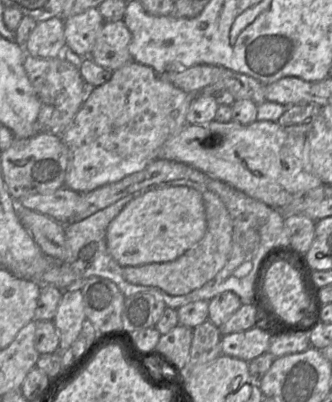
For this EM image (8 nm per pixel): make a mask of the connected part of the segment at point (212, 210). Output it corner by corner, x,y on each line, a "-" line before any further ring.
177,179
163,182
148,192
175,186
187,186
198,190
205,206
207,230
205,236
181,257
171,262
152,263
137,267
124,267
124,278
135,285
157,287
171,296
187,295
212,280
226,265
232,251
233,222
221,199
204,185
188,180

